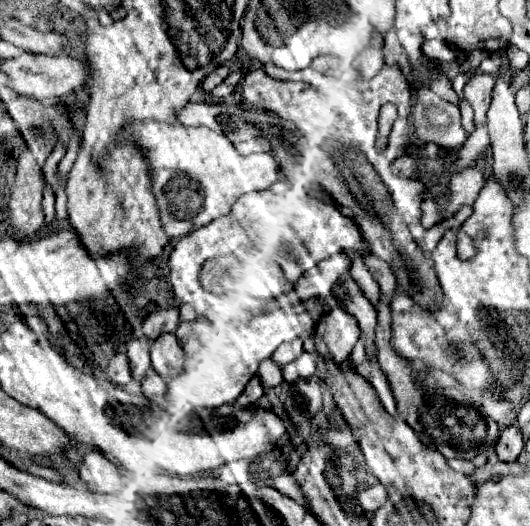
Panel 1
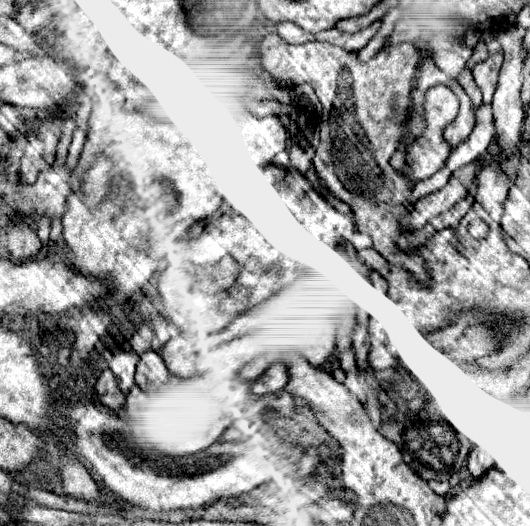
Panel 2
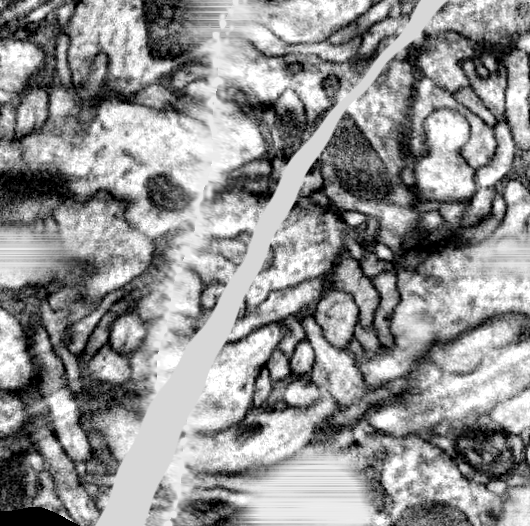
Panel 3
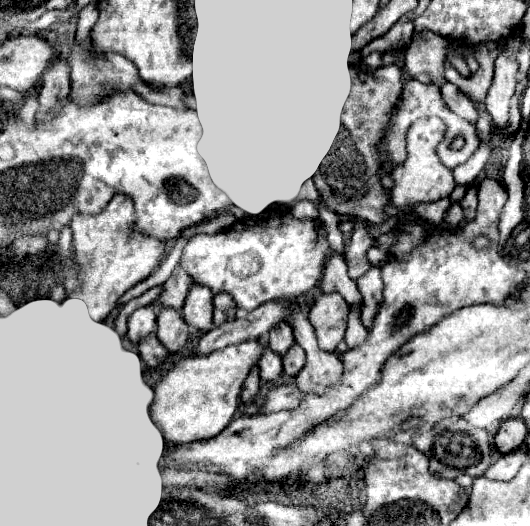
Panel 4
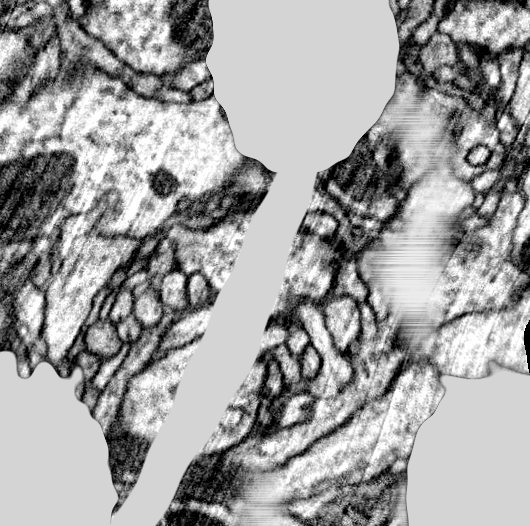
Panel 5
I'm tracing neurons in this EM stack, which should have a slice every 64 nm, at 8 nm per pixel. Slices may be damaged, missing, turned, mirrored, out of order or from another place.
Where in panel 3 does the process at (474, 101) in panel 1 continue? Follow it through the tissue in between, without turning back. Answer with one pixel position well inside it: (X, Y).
(491, 91)

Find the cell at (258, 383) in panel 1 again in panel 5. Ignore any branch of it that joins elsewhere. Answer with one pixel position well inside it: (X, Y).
(274, 381)

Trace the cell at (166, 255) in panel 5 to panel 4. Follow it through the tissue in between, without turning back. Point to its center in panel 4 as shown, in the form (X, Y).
(176, 288)

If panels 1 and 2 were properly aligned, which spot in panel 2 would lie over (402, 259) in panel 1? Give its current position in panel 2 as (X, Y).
(398, 254)

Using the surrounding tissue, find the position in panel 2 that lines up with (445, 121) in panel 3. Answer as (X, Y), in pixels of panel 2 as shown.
(438, 100)

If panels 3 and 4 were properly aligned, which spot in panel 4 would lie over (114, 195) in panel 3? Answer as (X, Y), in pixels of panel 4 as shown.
(130, 193)

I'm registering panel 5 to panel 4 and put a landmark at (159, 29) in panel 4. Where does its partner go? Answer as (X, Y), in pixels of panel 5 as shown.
(147, 23)

